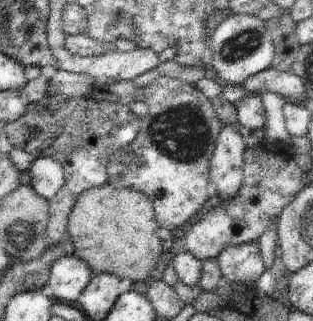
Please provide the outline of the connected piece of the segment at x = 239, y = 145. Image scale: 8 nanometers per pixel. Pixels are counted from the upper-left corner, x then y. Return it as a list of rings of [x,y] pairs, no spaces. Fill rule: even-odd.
[[[233,125],[222,127],[210,161],[211,192],[223,201],[237,197],[243,185],[246,138]]]

